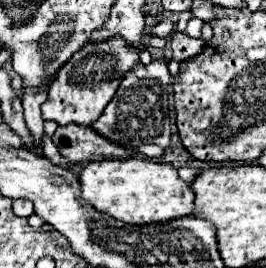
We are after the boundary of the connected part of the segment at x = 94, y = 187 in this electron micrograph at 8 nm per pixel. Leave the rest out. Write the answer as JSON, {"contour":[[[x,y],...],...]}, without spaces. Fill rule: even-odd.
{"contour":[[[128,158],[128,160],[96,160],[88,162],[80,172],[82,200],[92,204],[98,212],[108,214],[126,224],[150,224],[188,216],[194,204],[194,192],[178,178],[176,168],[170,164]]]}

